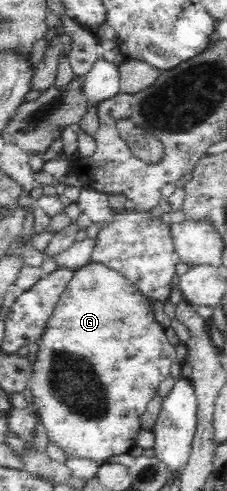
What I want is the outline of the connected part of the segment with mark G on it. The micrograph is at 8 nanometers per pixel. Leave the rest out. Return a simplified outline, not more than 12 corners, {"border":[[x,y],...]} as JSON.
{"border":[[90,261],[36,342],[48,442],[134,450],[177,350],[149,298]]}

